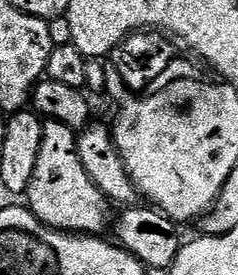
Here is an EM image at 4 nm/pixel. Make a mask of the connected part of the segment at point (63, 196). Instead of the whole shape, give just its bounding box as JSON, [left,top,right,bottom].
[25,120,113,236]

